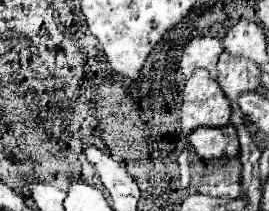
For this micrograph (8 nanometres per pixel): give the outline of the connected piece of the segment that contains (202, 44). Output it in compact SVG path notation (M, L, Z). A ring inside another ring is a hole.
M194 37L187 43L183 57L181 57L181 71L185 71L185 77L193 75L193 69L205 69L213 77L217 77L217 61L223 53L223 43L217 37Z

